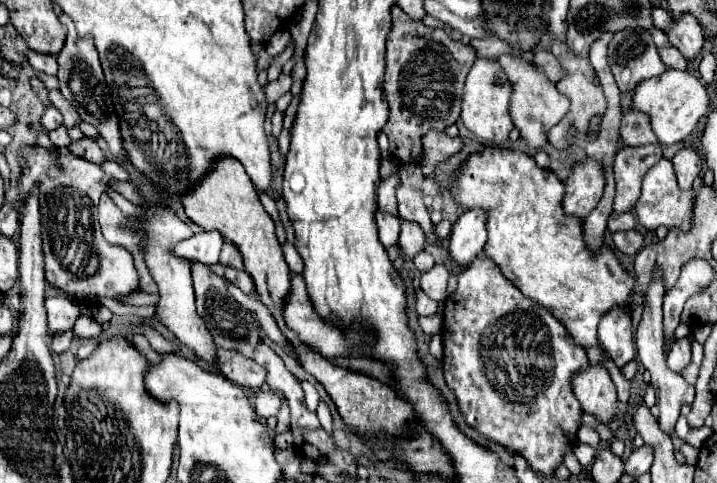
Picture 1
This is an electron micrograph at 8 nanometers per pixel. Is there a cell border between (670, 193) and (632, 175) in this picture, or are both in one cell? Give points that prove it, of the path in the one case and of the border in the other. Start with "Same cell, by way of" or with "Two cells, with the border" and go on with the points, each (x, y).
Two cells, with the border (633, 212), (642, 193), (643, 177), (646, 175), (646, 172), (648, 172), (648, 170), (652, 166), (654, 166), (654, 164), (657, 164), (663, 158)

